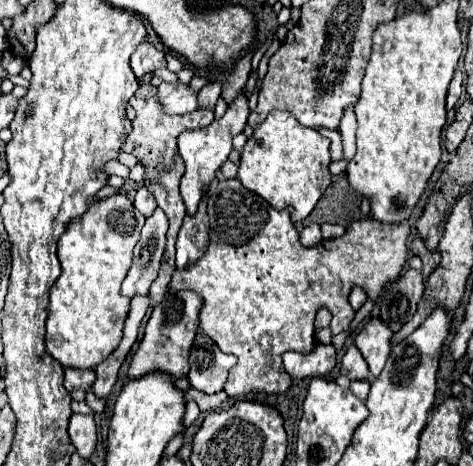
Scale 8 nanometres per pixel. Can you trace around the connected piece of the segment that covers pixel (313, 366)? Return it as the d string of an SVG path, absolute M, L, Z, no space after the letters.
M319 344L309 354L299 352L285 352L283 354L285 370L291 378L303 380L313 376L327 376L335 368L335 348Z

